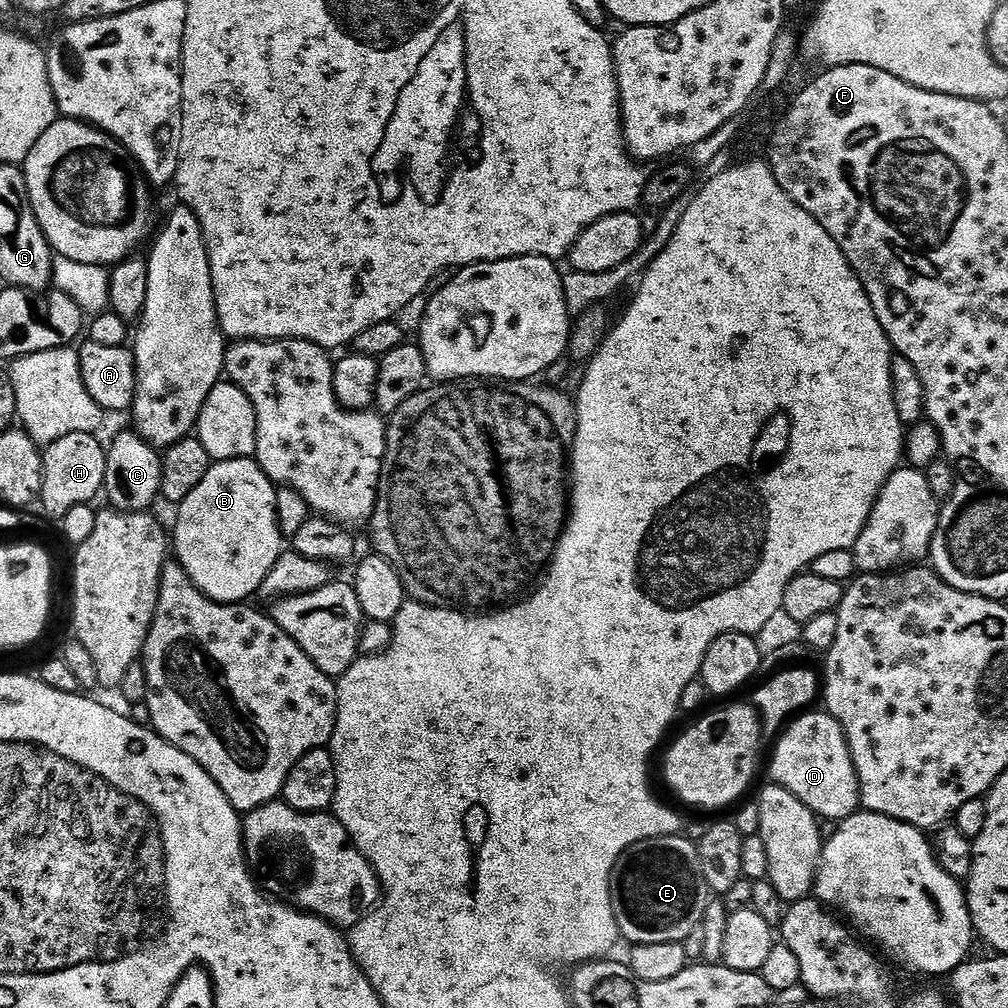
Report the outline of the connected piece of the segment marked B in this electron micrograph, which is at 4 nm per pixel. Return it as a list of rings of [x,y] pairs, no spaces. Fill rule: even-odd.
[[[252,458],[247,460],[221,460],[213,463],[209,467],[206,478],[202,478],[202,482],[198,482],[198,486],[194,486],[194,490],[190,490],[188,497],[178,506],[177,512],[180,513],[176,516],[176,532],[174,528],[174,556],[179,564],[184,567],[184,572],[191,578],[199,592],[204,592],[211,600],[217,600],[220,604],[239,604],[251,601],[251,596],[263,589],[265,578],[274,570],[281,552],[285,551],[286,548],[286,544],[284,544],[286,537],[280,529],[280,518],[276,509],[277,491],[277,485],[264,473],[262,466]]]

